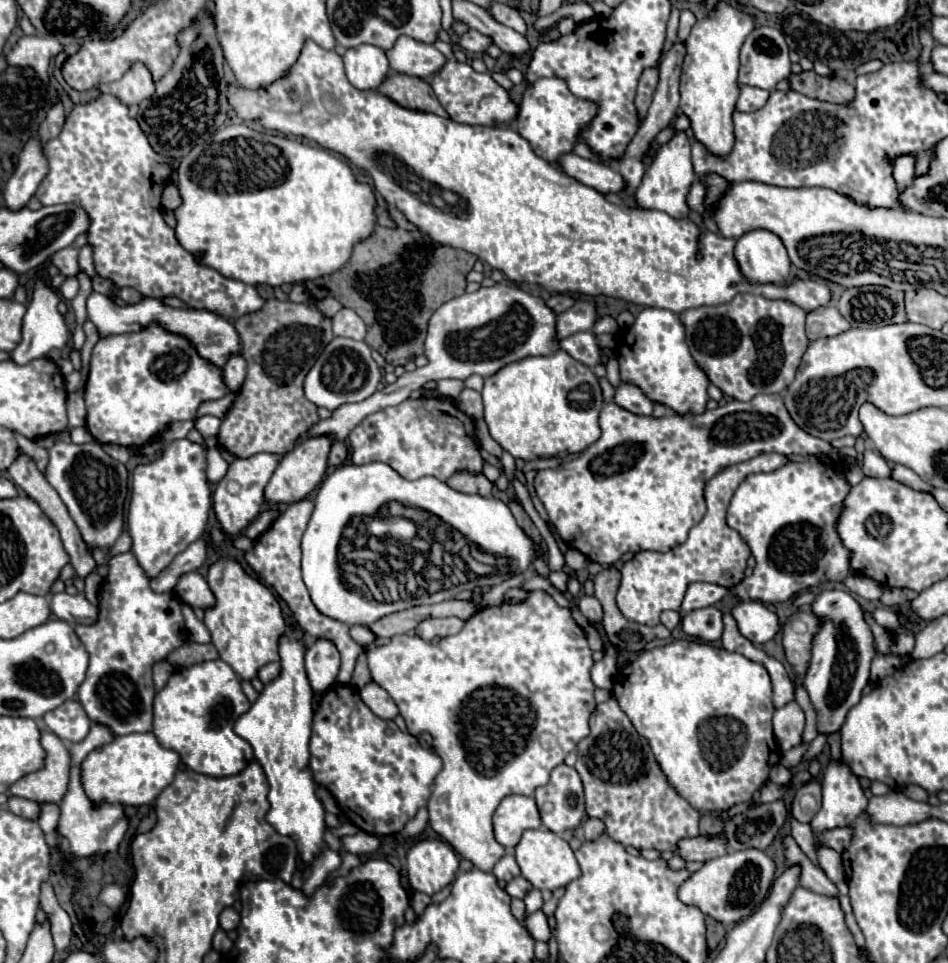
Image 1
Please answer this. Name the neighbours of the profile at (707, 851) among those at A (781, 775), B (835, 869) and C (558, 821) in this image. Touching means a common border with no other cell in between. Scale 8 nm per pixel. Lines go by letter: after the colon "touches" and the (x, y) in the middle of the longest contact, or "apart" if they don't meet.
A: apart
B: apart
C: apart

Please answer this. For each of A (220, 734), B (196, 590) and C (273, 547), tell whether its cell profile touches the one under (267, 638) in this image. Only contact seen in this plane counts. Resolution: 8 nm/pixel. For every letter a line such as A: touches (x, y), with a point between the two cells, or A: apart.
A: touches (230, 667)
B: touches (212, 592)
C: touches (265, 585)

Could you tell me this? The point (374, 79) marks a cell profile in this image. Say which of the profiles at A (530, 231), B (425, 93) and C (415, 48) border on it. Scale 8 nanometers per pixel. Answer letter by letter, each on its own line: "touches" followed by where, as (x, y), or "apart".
A: touches (351, 83)
B: touches (384, 79)
C: touches (388, 60)

